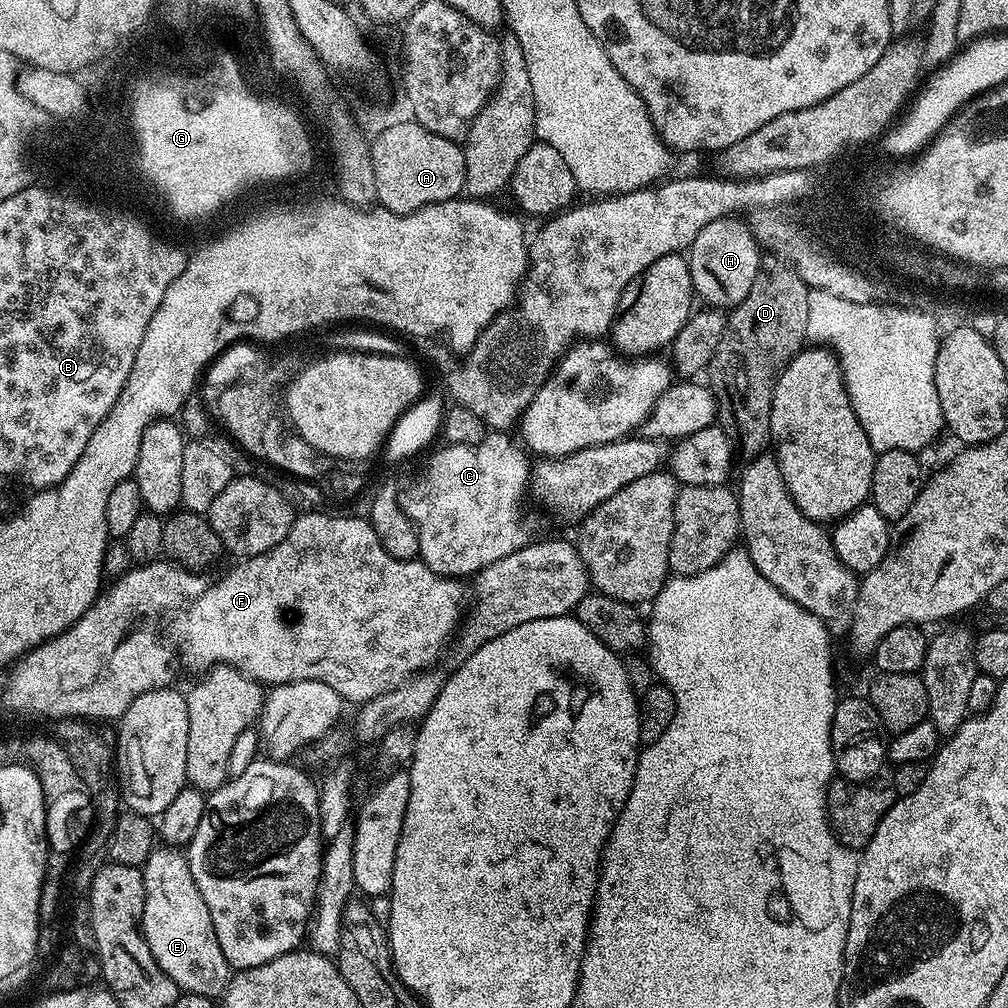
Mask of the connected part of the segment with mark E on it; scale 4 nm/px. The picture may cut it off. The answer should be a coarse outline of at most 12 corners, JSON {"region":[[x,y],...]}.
{"region":[[187,855],[143,864],[142,927],[181,993],[223,997],[230,969]]}

